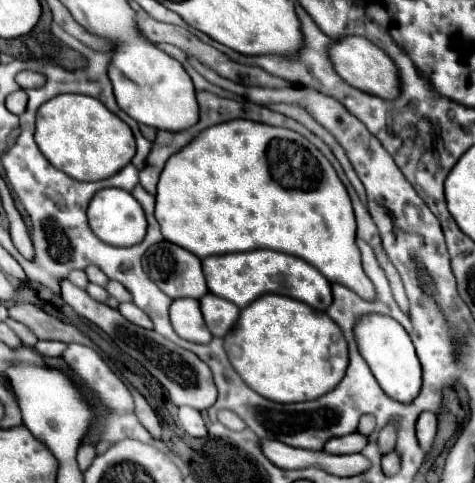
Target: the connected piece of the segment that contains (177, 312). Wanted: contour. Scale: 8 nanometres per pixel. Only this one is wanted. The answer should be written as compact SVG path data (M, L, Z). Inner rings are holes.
M176 299L170 305L170 321L174 331L186 341L208 343L212 339L212 333L202 319L198 299Z

